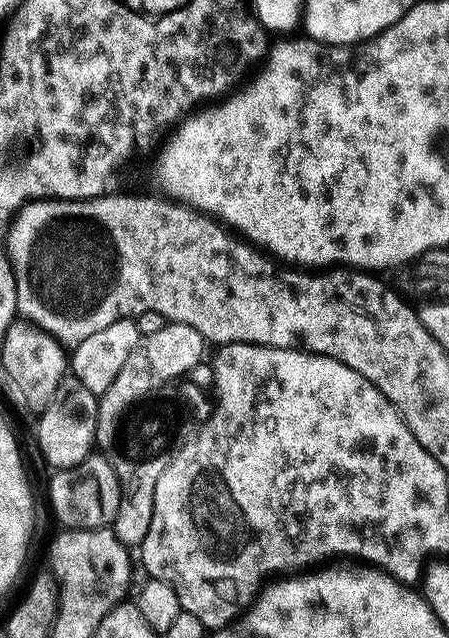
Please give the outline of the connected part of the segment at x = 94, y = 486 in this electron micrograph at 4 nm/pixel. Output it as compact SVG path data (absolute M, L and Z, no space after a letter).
M101 452L90 453L79 464L66 470L54 469L53 479L49 482L49 502L53 505L53 514L62 523L62 527L71 530L99 530L108 527L119 512L119 480L117 466L109 463Z

